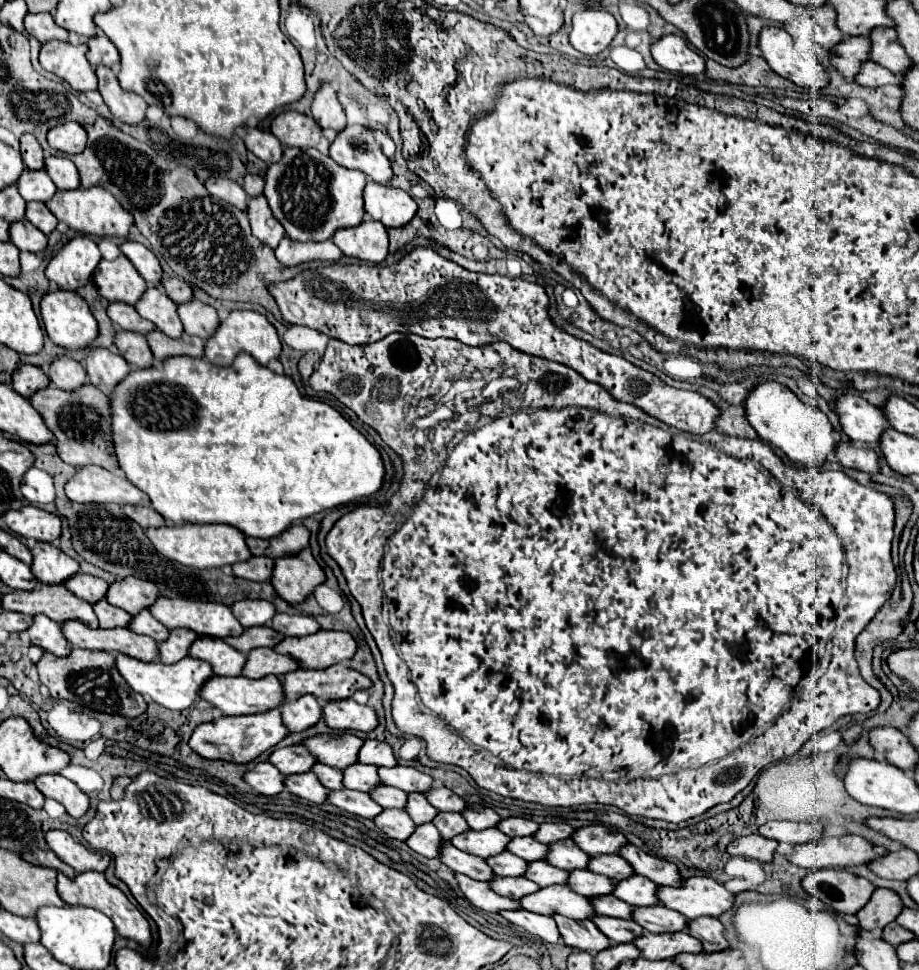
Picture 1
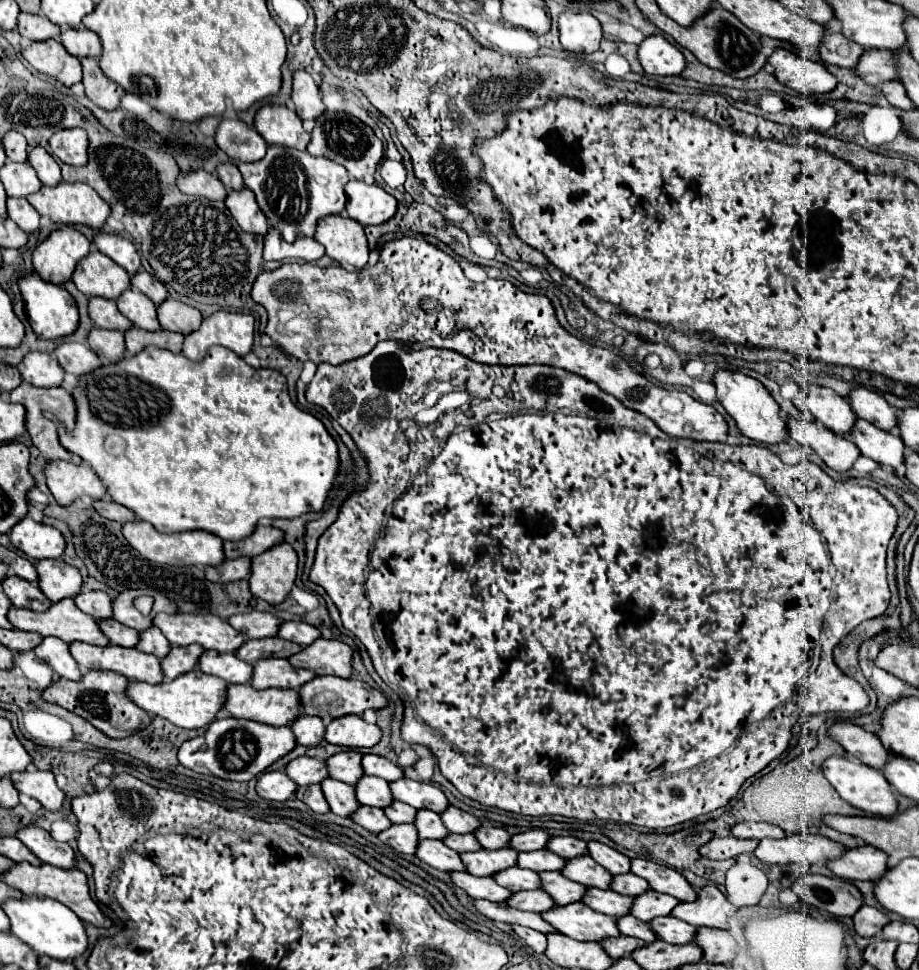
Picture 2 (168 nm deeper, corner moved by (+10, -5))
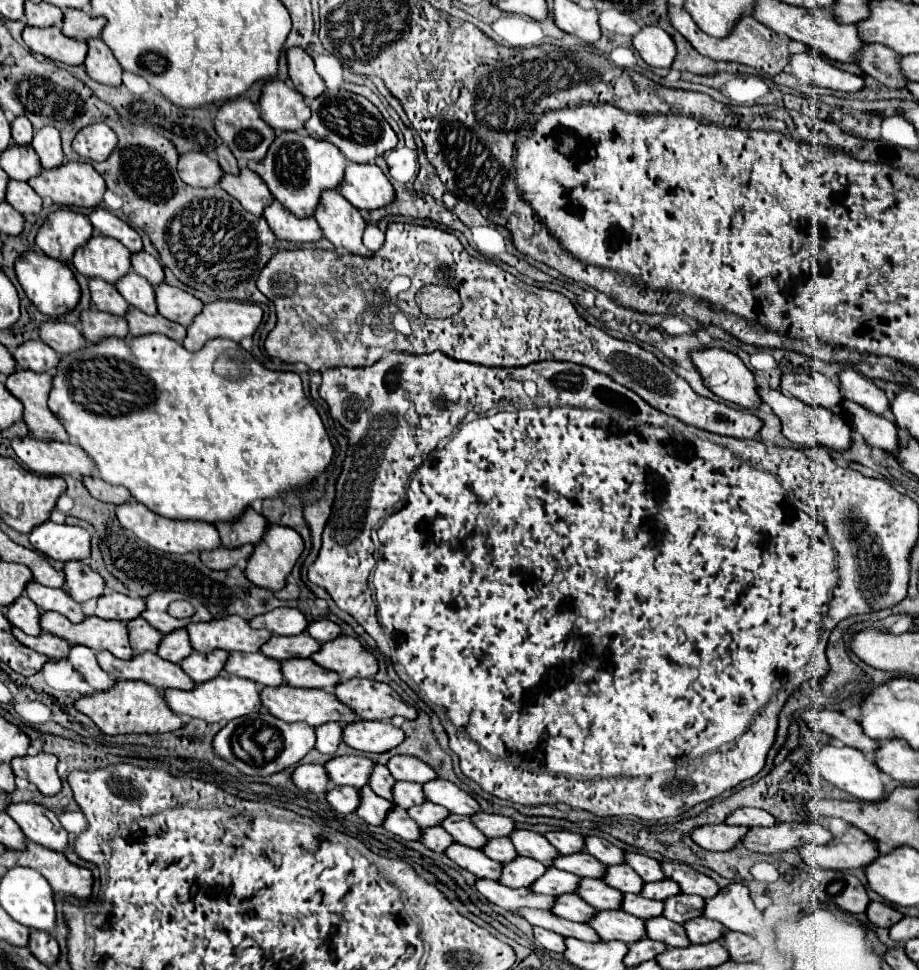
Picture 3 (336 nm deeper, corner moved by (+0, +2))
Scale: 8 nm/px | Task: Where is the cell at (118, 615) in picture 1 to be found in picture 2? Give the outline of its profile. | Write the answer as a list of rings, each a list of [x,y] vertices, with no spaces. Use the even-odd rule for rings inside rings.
[[[105,619],[99,623],[99,627],[103,629],[103,633],[109,637],[111,645],[119,645],[119,647],[135,647],[139,641],[139,633],[131,627],[121,625],[115,619]]]

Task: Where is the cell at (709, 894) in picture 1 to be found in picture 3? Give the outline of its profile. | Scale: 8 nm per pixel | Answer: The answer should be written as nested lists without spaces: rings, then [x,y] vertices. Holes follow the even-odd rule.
[[[733,882],[717,896],[705,900],[703,916],[721,922],[727,930],[737,930],[753,936],[763,923],[763,913],[755,908],[747,886]]]

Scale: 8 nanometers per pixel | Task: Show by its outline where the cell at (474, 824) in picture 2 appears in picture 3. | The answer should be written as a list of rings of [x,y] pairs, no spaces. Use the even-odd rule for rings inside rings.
[[[477,812],[473,816],[469,816],[471,822],[481,828],[481,832],[485,832],[487,838],[495,838],[495,836],[509,836],[509,832],[515,828],[515,822],[507,816],[497,816],[497,814],[487,814],[487,812]]]

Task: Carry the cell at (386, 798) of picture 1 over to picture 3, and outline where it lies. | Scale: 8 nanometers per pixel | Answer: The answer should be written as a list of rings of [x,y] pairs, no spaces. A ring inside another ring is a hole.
[[[423,802],[419,806],[413,806],[407,810],[407,814],[421,826],[421,828],[427,828],[427,826],[437,826],[441,824],[441,820],[449,814],[447,808],[441,808],[433,802]]]

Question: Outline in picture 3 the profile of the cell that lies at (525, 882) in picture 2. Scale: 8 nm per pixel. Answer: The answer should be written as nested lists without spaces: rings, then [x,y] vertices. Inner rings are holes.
[[[547,868],[543,876],[539,876],[533,882],[533,892],[539,894],[551,894],[551,896],[559,896],[563,892],[575,892],[577,890],[577,876],[573,876],[571,872],[565,870],[557,870],[557,868]]]

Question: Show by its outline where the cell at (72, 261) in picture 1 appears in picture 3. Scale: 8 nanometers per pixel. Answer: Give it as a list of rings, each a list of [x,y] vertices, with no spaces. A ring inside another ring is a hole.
[[[57,210],[49,214],[45,224],[37,232],[37,246],[45,256],[69,262],[77,248],[87,244],[93,236],[93,226],[89,220],[73,210]]]

